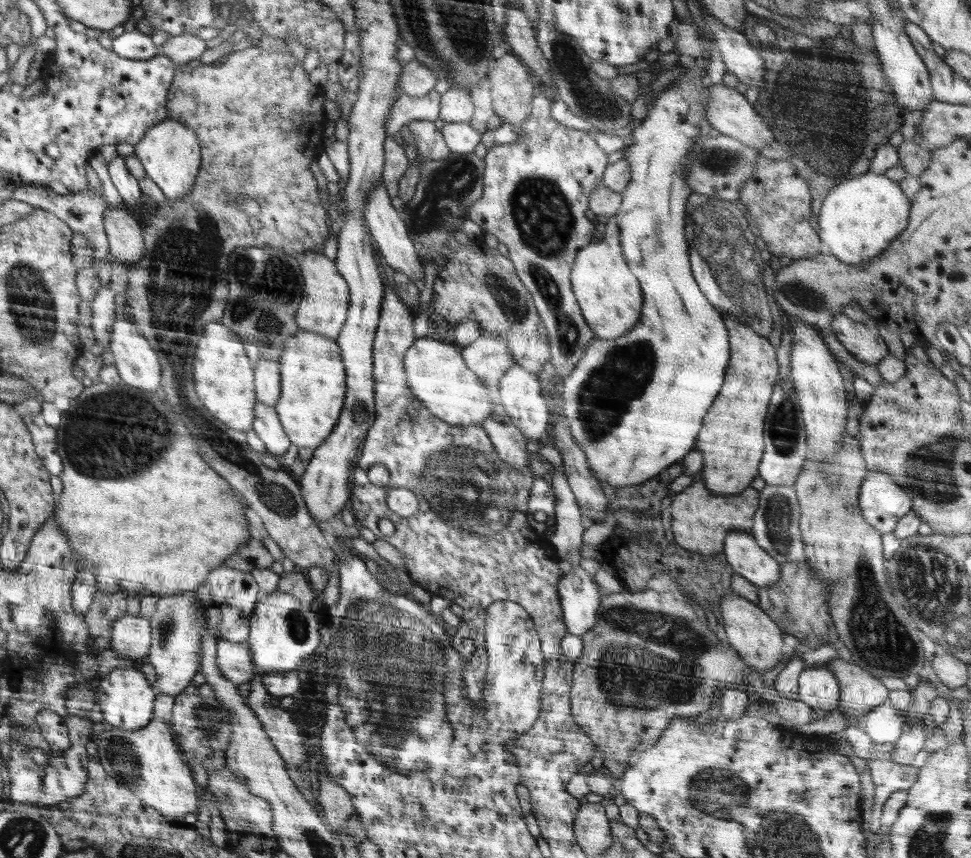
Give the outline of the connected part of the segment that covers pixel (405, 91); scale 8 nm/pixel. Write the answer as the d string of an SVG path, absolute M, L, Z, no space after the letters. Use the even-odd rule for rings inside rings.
M412 60L404 64L400 77L398 77L398 87L400 94L408 96L424 96L434 90L438 81L438 76L420 62Z

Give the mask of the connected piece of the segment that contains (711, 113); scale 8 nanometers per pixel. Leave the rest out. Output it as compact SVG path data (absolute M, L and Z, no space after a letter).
M712 84L707 90L707 105L703 116L710 126L721 134L736 138L747 147L761 150L764 146L775 145L774 132L768 127L762 117L754 111L752 104L734 87L722 84Z

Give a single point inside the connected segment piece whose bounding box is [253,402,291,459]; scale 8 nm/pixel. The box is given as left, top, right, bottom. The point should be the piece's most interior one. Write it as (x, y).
(267, 425)

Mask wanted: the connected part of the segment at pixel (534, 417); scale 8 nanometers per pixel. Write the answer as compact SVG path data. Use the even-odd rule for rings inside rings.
M514 363L499 380L499 393L501 405L510 415L512 422L528 439L540 441L541 436L550 430L551 414L543 398L541 384L537 376L524 370L522 366Z

